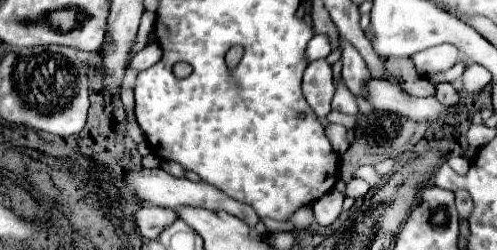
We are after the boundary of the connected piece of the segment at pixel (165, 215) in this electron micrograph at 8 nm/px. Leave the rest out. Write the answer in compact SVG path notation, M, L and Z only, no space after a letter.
M139 209L137 213L137 225L141 233L159 233L163 227L173 223L177 219L173 209Z

